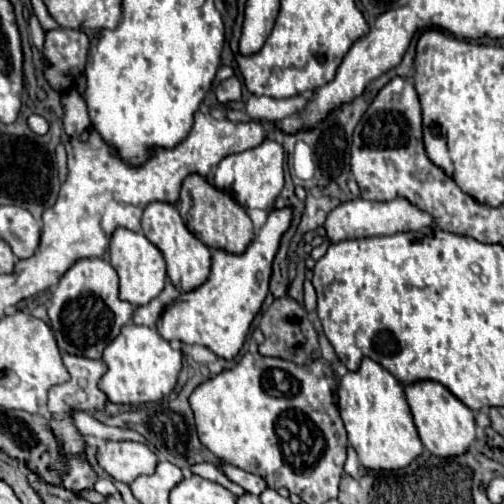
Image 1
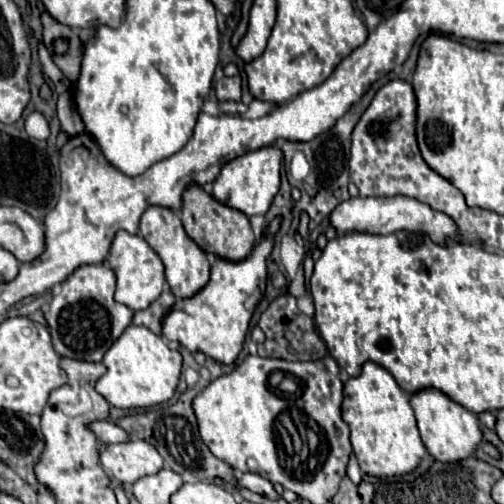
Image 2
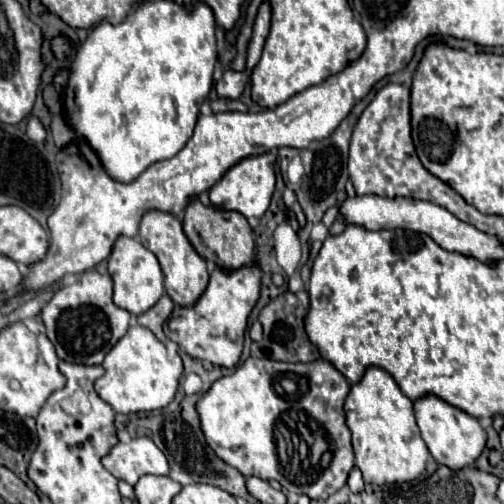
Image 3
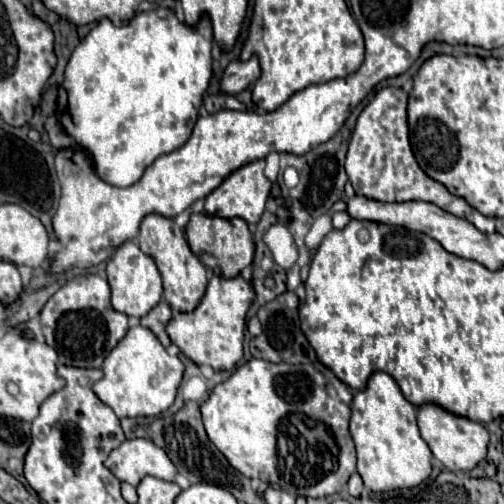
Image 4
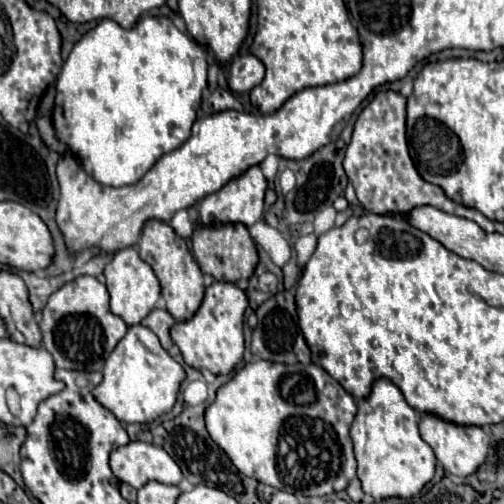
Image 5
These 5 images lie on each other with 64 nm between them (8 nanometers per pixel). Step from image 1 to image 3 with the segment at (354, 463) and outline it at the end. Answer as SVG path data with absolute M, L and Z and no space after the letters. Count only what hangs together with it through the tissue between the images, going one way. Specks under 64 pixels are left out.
M352 468L352 472L350 472L350 476L348 476L348 486L352 488L352 492L360 492L362 488L364 488L364 480L362 480L362 472L360 472L360 468Z

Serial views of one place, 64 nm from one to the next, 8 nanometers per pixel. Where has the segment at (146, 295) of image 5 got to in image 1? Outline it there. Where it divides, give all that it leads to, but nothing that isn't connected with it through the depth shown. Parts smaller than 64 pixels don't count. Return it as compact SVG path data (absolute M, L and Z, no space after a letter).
M116 228L110 242L110 264L120 276L120 298L132 306L144 306L156 298L166 282L164 254L142 234L128 228Z

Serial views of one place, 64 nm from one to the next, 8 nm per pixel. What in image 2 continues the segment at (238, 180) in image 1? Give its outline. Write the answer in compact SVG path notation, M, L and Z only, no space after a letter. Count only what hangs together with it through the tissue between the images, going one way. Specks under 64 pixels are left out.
M264 146L258 150L250 150L230 162L226 162L214 180L212 196L232 208L242 210L246 216L266 214L274 196L280 190L280 166L282 166L282 150L278 146Z

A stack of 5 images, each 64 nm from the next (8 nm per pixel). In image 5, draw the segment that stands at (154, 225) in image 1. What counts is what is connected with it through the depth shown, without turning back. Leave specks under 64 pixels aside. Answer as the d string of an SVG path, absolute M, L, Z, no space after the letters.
M148 220L142 230L142 238L138 242L140 256L144 262L148 262L160 284L162 284L162 296L166 300L166 310L176 318L176 320L188 320L188 316L194 316L196 308L200 306L204 298L204 274L194 260L194 256L188 250L188 244L184 238L176 234L176 230L168 222L160 220Z

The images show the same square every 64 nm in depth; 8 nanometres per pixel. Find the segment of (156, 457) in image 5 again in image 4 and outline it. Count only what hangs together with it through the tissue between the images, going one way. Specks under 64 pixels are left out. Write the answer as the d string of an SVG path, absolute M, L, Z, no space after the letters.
M134 438L124 440L110 452L104 466L120 480L138 486L142 476L156 476L160 480L174 480L176 468L168 460L168 454L152 440Z

